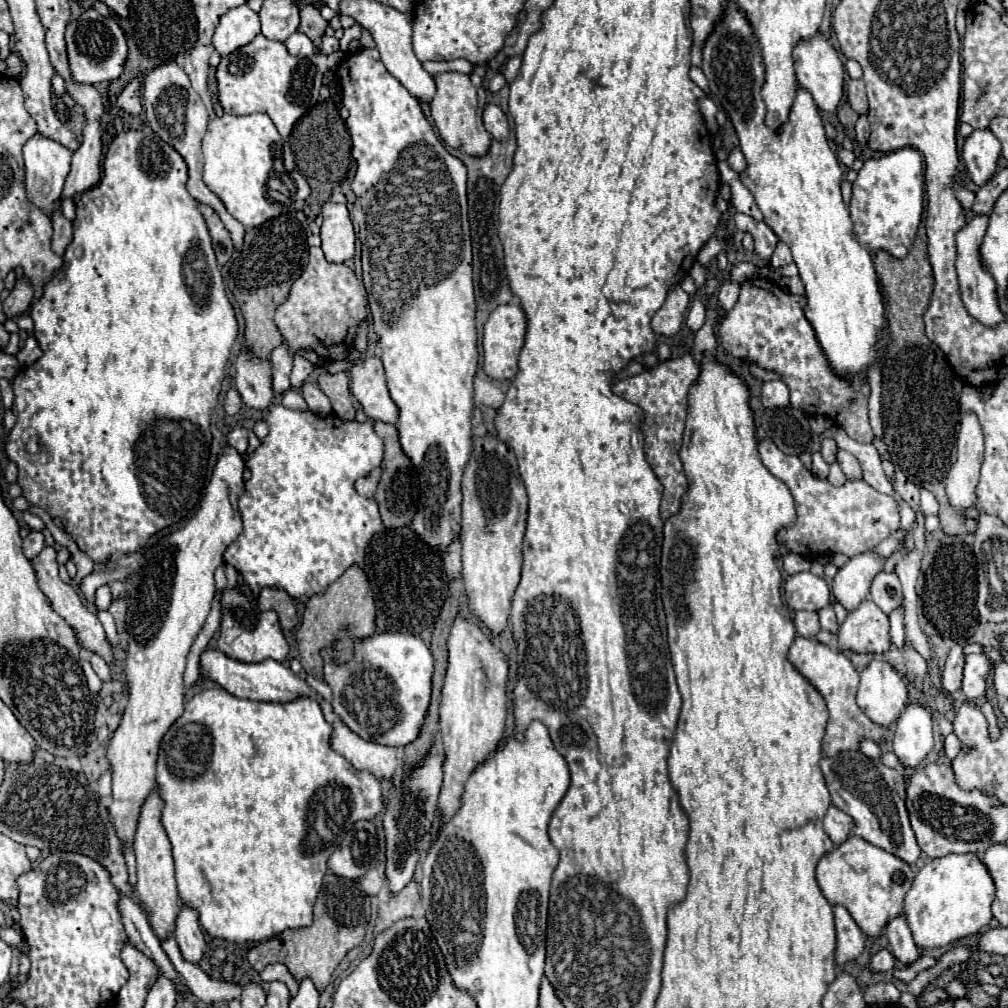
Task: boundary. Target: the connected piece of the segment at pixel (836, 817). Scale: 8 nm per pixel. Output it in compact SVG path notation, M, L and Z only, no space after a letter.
M830 806L824 816L824 832L832 838L834 844L842 844L850 836L852 824L854 824L852 818L838 810L836 806Z

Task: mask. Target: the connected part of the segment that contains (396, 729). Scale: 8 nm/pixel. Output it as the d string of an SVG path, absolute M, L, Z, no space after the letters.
M404 632L374 634L356 644L354 658L346 664L334 662L334 652L322 652L326 660L324 682L332 688L334 712L354 730L360 738L386 744L406 746L418 738L424 714L430 702L430 680L434 660L428 646Z

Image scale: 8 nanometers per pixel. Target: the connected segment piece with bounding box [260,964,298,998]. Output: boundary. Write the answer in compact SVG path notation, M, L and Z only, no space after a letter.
M268 964L262 972L260 972L260 978L264 982L272 982L272 980L280 980L288 986L290 990L290 996L294 998L298 994L298 982L294 980L294 976L288 972L288 968L284 964Z

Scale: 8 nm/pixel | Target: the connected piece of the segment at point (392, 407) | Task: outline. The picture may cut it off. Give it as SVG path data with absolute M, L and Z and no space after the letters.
M378 356L356 362L350 368L350 390L362 404L364 414L370 420L382 420L386 424L398 422L398 406L390 398L384 378L384 366Z

